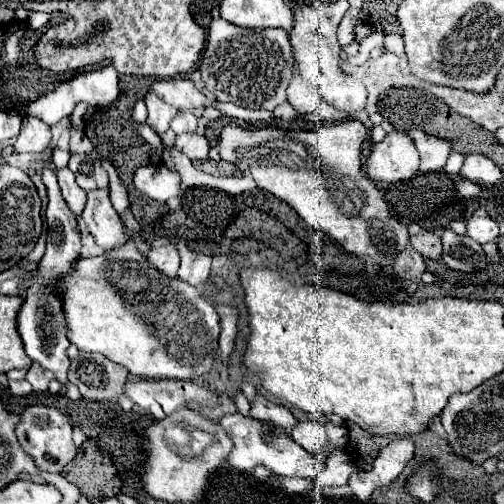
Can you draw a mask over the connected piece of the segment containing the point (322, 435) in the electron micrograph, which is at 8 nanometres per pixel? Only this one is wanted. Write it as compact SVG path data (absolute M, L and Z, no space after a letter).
M300 421L298 427L292 431L292 439L296 439L296 443L300 443L304 449L312 451L312 453L320 453L320 447L324 443L328 443L328 435L322 423L314 423L314 421Z

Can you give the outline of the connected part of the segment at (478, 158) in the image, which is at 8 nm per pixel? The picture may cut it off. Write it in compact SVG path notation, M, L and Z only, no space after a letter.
M466 155L460 175L478 185L494 185L500 181L502 171L484 155Z

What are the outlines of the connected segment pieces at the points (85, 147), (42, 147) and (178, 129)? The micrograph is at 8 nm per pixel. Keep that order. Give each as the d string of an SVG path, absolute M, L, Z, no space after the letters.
M70 125L70 151L72 153L90 153L94 149L94 145L90 143L90 139L84 135L84 131L80 131L78 127Z
M24 115L20 125L20 135L16 137L14 143L15 152L44 155L48 147L50 147L50 127L32 115Z
M182 111L178 113L172 123L170 123L170 129L180 135L180 133L188 133L188 131L196 131L196 115L190 113L190 111Z

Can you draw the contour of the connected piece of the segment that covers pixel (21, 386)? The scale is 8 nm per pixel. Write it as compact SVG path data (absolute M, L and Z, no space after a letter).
M22 379L22 381L10 381L8 385L10 385L10 391L14 395L18 395L18 397L24 397L24 395L32 393L32 385L26 379Z

